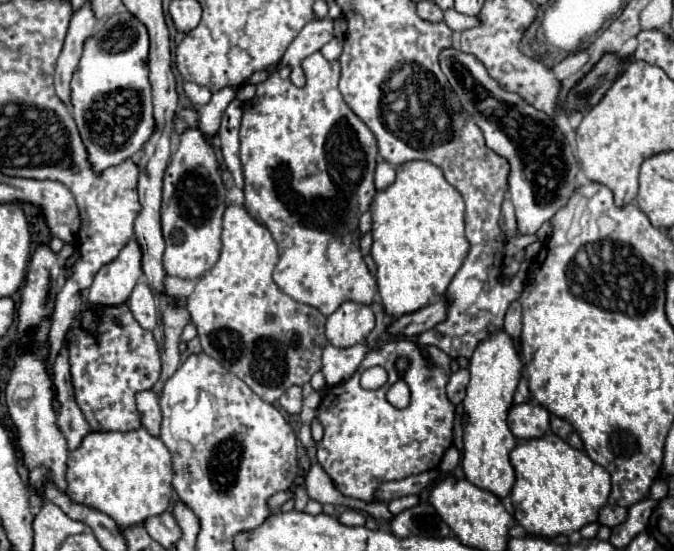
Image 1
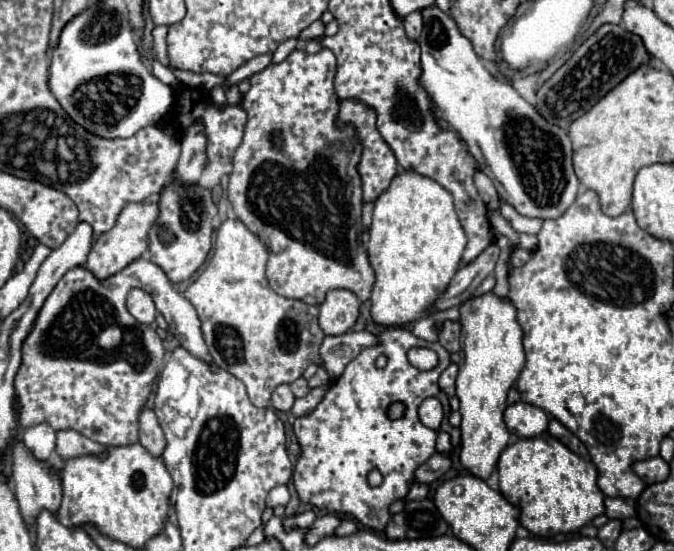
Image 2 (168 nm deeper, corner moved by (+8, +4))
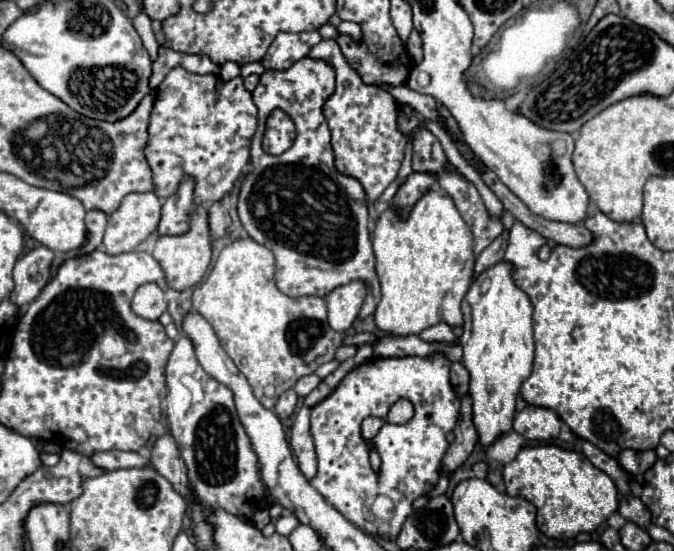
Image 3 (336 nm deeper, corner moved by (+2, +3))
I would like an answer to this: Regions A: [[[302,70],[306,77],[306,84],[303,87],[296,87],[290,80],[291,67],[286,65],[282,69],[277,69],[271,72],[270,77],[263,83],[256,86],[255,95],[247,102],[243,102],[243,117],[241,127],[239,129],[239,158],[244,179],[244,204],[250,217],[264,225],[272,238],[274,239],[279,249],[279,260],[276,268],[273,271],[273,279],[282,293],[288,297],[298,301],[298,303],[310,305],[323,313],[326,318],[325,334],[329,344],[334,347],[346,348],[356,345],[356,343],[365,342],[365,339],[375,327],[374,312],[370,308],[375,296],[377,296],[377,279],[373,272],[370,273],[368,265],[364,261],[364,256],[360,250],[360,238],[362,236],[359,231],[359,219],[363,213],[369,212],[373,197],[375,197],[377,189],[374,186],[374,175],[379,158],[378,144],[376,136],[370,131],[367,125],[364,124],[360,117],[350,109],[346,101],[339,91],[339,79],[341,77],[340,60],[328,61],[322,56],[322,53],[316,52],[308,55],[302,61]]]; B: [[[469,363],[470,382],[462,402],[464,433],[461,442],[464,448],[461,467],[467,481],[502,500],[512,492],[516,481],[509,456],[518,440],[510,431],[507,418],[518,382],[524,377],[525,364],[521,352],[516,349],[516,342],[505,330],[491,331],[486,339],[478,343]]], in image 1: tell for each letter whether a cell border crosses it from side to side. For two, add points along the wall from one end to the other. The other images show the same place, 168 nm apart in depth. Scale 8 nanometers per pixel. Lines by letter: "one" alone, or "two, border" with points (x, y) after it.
A: two, border (369, 306), (354, 300), (344, 300), (327, 316)
B: one

